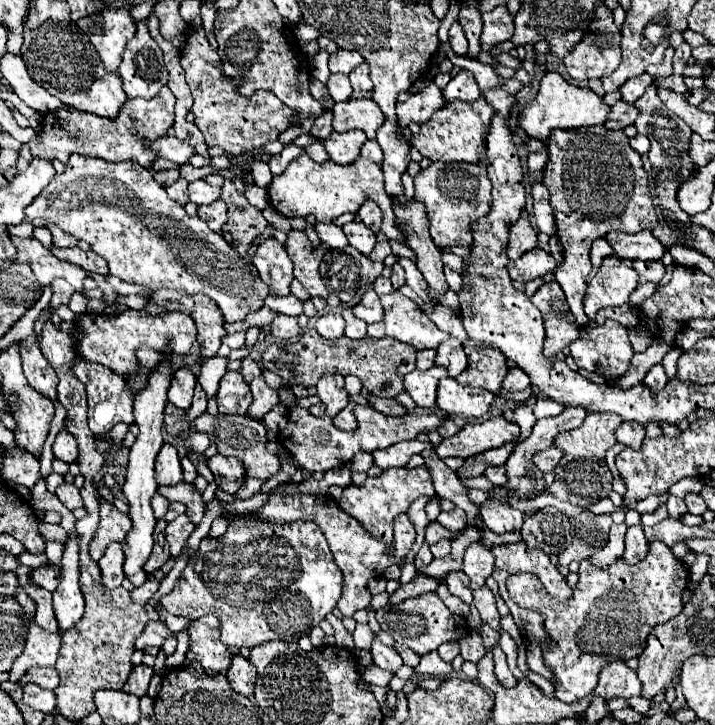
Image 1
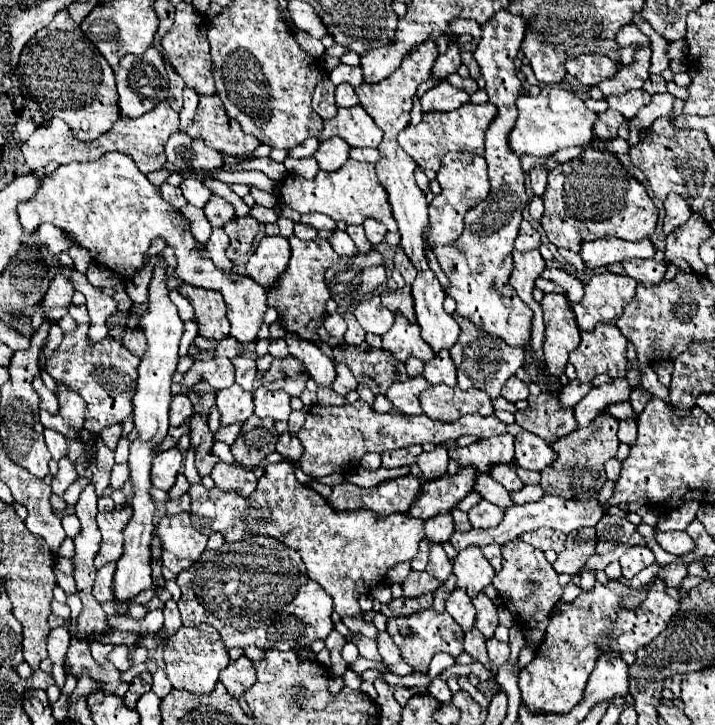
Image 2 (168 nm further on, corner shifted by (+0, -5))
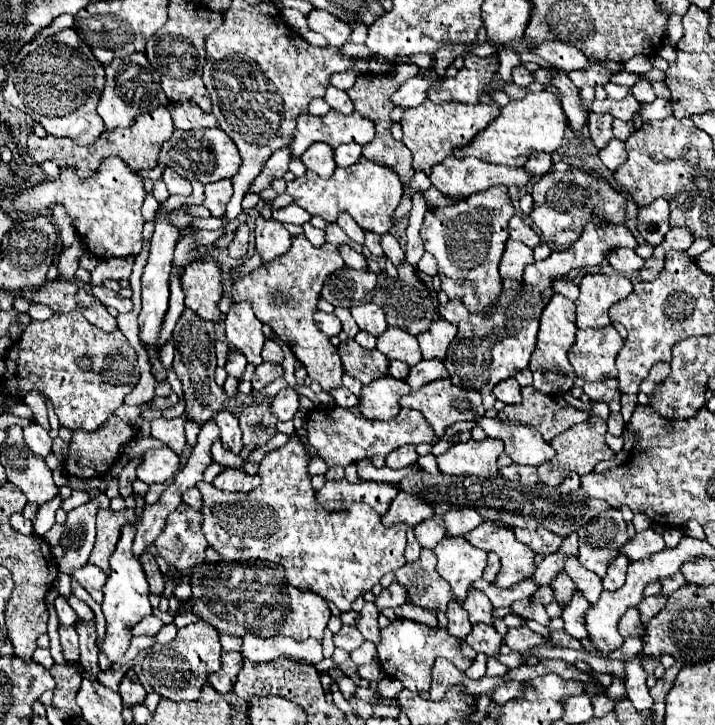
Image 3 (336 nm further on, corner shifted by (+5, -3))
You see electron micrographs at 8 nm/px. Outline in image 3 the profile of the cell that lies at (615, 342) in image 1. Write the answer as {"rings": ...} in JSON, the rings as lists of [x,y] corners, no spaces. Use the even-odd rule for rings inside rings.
{"rings":[[[614,326],[598,330],[578,330],[576,342],[568,352],[568,360],[574,366],[576,378],[584,382],[602,382],[616,378],[616,354],[622,348],[622,338]]]}

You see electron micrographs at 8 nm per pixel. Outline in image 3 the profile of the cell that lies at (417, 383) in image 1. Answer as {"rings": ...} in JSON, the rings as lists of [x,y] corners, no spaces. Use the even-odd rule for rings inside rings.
{"rings":[[[386,376],[384,380],[374,380],[374,384],[362,388],[360,410],[366,418],[392,420],[402,410],[400,398],[410,392],[412,388],[406,384],[406,380],[396,380],[392,376]]]}

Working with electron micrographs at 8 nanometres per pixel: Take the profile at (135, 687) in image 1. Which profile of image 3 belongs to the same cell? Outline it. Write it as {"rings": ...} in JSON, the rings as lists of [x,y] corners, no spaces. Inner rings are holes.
{"rings":[[[128,672],[128,674],[124,676],[124,680],[120,682],[120,696],[122,696],[124,708],[130,708],[130,706],[134,706],[134,704],[144,702],[146,690],[144,690],[144,686],[140,684],[136,672]]]}

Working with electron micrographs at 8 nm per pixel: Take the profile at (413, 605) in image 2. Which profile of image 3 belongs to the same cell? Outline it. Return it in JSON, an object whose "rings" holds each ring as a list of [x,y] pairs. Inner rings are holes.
{"rings":[[[402,604],[400,608],[394,610],[398,618],[406,618],[406,620],[414,620],[414,622],[420,622],[420,624],[428,624],[428,626],[438,626],[438,620],[436,620],[436,614],[428,608],[422,608],[418,604]]]}

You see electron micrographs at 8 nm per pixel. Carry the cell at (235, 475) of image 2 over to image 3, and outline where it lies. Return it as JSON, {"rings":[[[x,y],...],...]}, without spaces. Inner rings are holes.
{"rings":[[[226,468],[216,476],[214,486],[220,488],[220,490],[228,490],[228,492],[250,492],[256,486],[260,486],[260,476],[258,474],[250,476],[242,470]]]}

